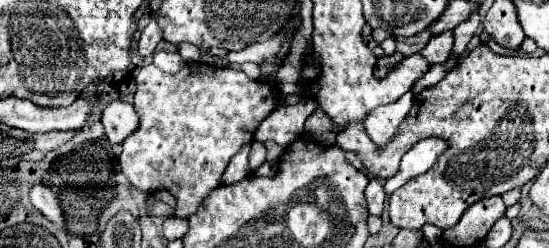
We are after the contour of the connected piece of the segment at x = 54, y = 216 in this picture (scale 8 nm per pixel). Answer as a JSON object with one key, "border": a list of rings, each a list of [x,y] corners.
{"border":[[[33,185],[31,189],[31,203],[37,211],[41,211],[47,219],[51,219],[57,227],[65,225],[65,215],[59,203],[57,193],[47,185]]]}

